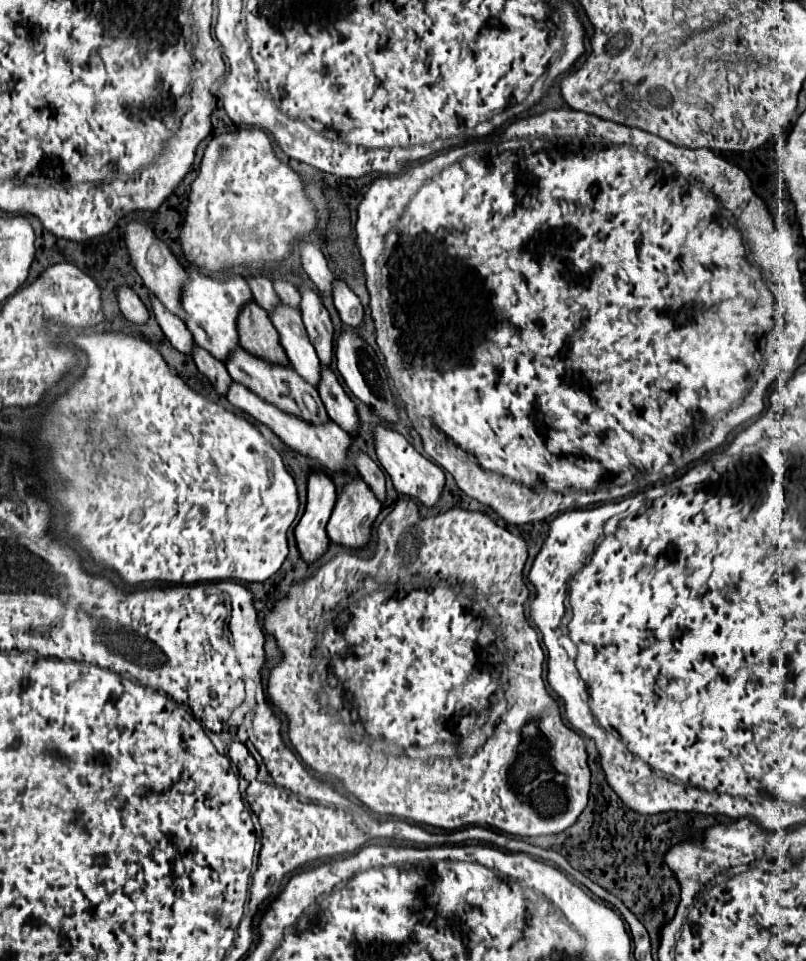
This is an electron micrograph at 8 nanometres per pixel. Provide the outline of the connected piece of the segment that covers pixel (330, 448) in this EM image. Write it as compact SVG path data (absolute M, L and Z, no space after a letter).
M232 383L226 399L230 401L230 405L238 407L240 411L244 411L250 417L254 417L258 423L264 423L268 429L272 429L272 433L276 433L286 447L290 447L292 451L296 451L296 453L300 453L300 455L304 455L308 459L318 461L320 467L326 469L326 473L330 473L330 475L332 473L346 473L346 457L348 457L348 451L352 447L352 439L336 423L332 423L332 421L326 423L326 425L310 425L310 423L304 423L298 417L288 415L288 413L276 409L274 405L262 401L258 395L254 395L252 391L248 391L240 383Z

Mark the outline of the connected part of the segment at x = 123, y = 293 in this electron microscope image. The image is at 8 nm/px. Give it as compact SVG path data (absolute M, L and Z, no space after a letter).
M120 287L116 291L116 297L118 297L118 303L120 303L122 315L130 323L144 325L148 321L148 309L144 307L144 303L138 299L138 295L130 287Z

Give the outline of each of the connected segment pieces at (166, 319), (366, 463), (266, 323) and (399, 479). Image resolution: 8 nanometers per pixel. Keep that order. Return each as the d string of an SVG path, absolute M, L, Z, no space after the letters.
M152 295L152 309L154 309L158 325L162 327L164 335L172 343L172 347L176 347L184 355L192 355L194 339L192 339L186 323L182 319L178 319L176 315L172 315L170 311L166 311L166 307L154 295Z
M364 453L356 455L356 467L360 477L364 479L364 483L374 491L376 499L380 499L380 503L386 501L386 489L384 489L384 473L378 469L378 465Z
M254 301L242 309L238 319L240 345L246 351L252 351L254 357L260 357L274 365L288 365L286 353L282 351L278 331L274 329L268 313L258 307Z
M382 425L376 429L376 453L378 453L380 465L390 475L392 485L400 495L408 495L412 499L418 499L426 507L436 505L436 501L440 499L444 485L446 485L444 471L438 465L434 465L432 461L422 457L398 431L394 431L388 425Z

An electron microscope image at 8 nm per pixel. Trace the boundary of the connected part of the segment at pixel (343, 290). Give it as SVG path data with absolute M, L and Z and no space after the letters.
M336 279L336 283L334 283L334 305L336 305L344 325L348 325L356 331L362 327L364 307L362 307L360 299L350 291L350 287L346 283L342 283L340 279Z

